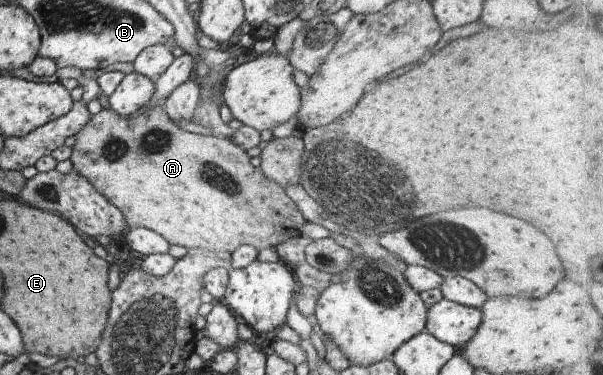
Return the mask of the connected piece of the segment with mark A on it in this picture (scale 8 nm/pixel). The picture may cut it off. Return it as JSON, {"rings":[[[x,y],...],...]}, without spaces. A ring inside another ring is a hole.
{"rings":[[[153,106],[152,109],[141,110],[133,116],[120,116],[115,111],[102,109],[99,113],[91,116],[87,125],[73,137],[71,161],[75,171],[85,176],[87,181],[99,193],[102,193],[111,204],[117,206],[124,215],[128,229],[147,228],[164,237],[170,244],[183,245],[187,249],[200,249],[207,251],[229,251],[231,254],[242,245],[253,246],[258,252],[266,247],[277,247],[288,239],[300,236],[302,227],[307,223],[299,211],[297,204],[288,196],[285,188],[273,180],[266,178],[259,167],[251,164],[251,158],[241,146],[234,144],[229,137],[204,136],[194,134],[179,128],[163,106]]]}

